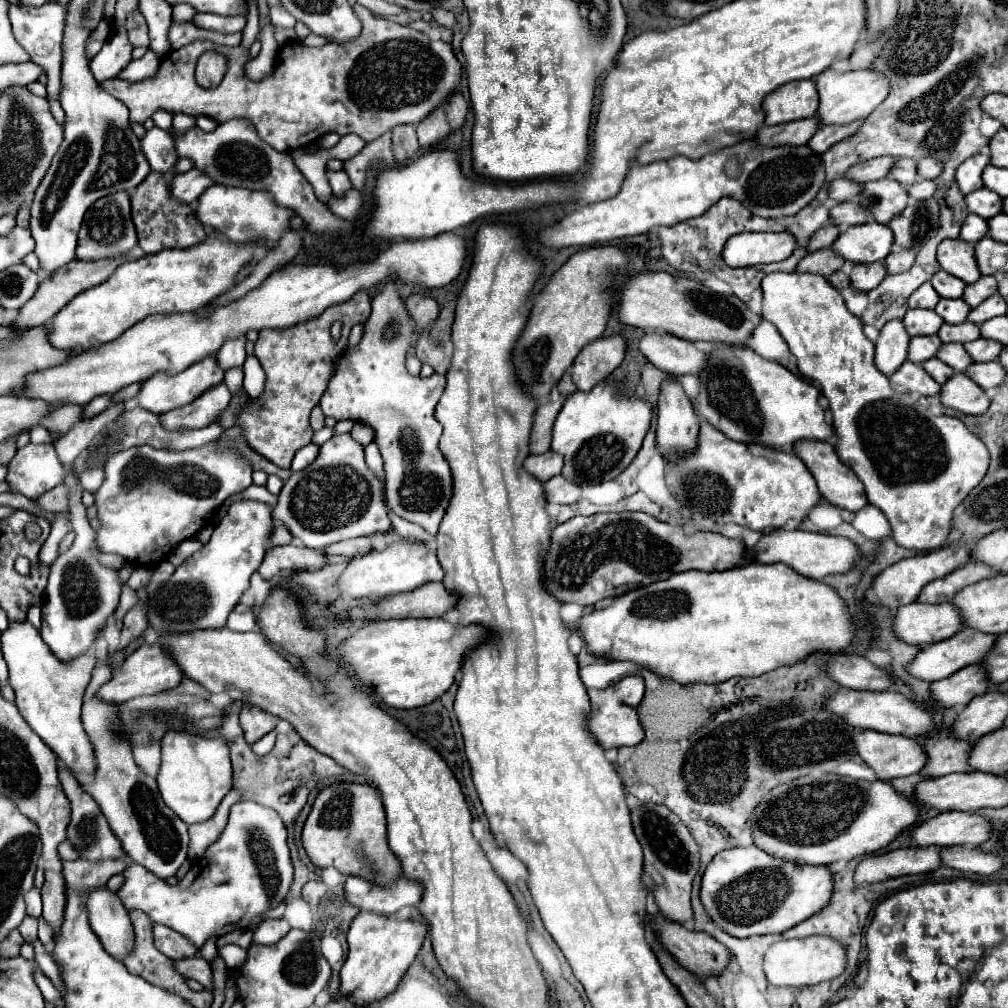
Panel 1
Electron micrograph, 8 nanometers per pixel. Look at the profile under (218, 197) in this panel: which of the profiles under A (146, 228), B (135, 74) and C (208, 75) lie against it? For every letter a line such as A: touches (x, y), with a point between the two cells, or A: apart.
A: touches (198, 219)
B: apart
C: apart

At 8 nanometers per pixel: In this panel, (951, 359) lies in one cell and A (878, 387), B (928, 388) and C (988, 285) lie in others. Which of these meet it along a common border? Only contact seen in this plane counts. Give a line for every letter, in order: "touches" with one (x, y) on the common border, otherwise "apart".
A: apart
B: apart
C: apart

